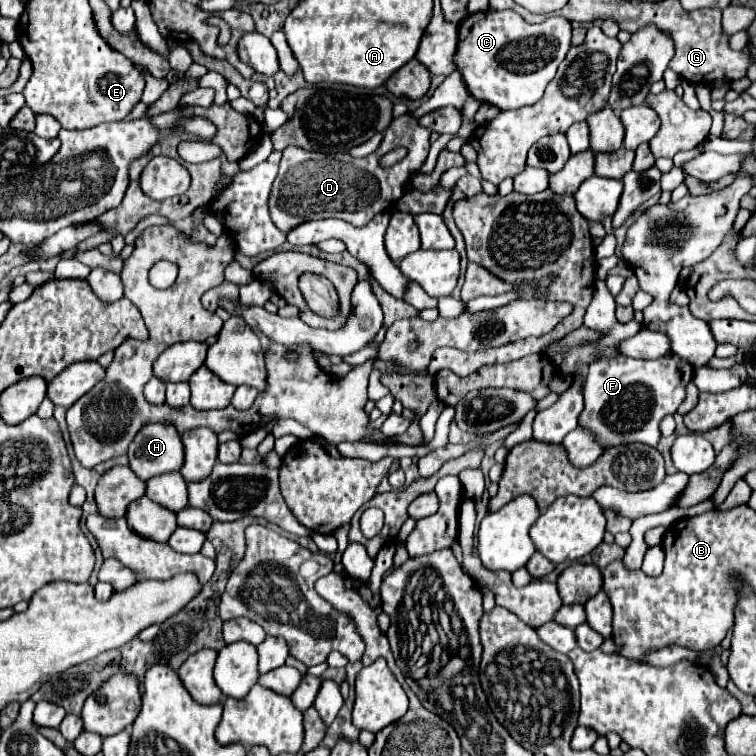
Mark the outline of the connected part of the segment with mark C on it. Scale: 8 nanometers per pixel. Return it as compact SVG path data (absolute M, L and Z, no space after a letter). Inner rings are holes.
M484 11L470 15L458 27L456 65L470 93L482 101L506 109L534 105L554 79L558 65L570 49L572 25L552 15L544 23L530 25L516 11Z

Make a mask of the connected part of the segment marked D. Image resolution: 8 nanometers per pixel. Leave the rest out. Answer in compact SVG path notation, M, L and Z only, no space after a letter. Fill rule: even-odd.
M402 115L396 117L394 123L386 129L380 147L362 159L356 159L350 153L322 155L300 147L286 147L268 201L274 225L282 233L288 233L290 229L312 219L342 219L356 227L366 225L374 215L392 209L396 201L404 195L406 181L414 171L418 171L424 165L428 157L428 139L428 129L420 127L414 117ZM398 147L404 147L408 155L392 167L382 167L380 159L388 151L394 151Z

